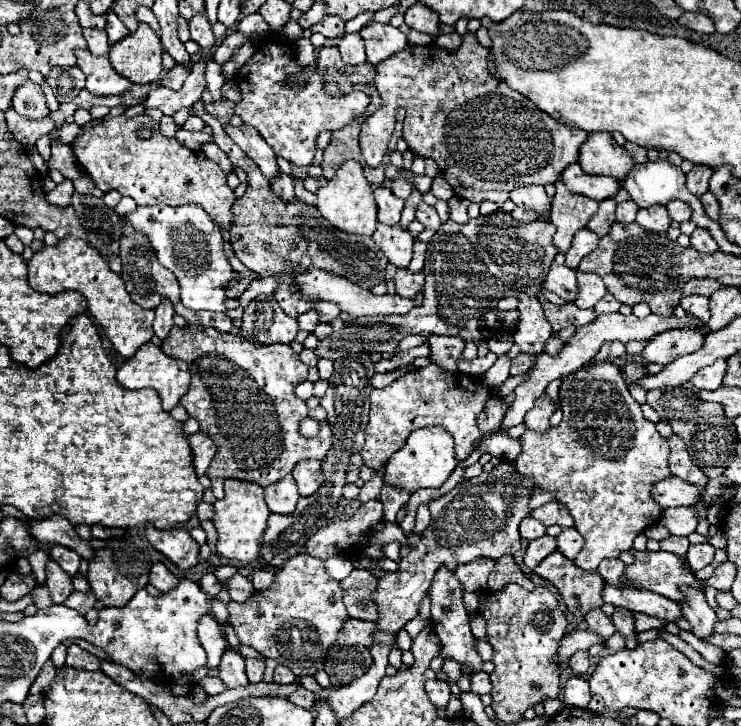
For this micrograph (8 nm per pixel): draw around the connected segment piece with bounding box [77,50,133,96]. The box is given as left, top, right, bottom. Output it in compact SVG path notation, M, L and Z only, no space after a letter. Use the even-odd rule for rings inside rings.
M79 50L77 66L85 72L87 90L95 96L119 96L133 86L131 80L115 72L107 56L93 56L89 50Z

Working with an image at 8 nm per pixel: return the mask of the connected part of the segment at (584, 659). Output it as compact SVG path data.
M581 650L581 652L577 652L577 654L573 654L571 658L569 658L569 666L573 668L573 672L575 674L585 674L585 672L589 672L589 652L587 650Z

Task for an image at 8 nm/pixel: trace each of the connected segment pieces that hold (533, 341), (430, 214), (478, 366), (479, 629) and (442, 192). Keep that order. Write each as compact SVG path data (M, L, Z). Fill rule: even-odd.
M519 296L519 314L521 322L519 328L513 334L515 344L519 346L521 352L537 356L543 352L545 342L551 338L551 324L543 316L541 302L531 296Z
M421 202L421 204L417 206L417 220L419 220L425 228L433 228L433 230L437 230L437 228L441 226L441 220L439 220L437 210L435 210L433 206L425 204L425 202Z
M489 352L485 358L475 358L475 360L471 360L471 362L459 362L457 364L457 368L459 368L459 372L463 372L463 374L473 374L473 376L481 376L481 374L485 374L491 366L493 366L493 362L497 360L497 354L493 354L493 352Z
M475 614L475 616L471 618L471 630L473 630L473 636L475 636L477 640L483 640L483 642L489 640L489 638L487 638L487 624L485 624L485 618L483 618L481 614Z
M439 174L433 178L433 186L431 186L431 192L441 198L441 200L451 200L455 194L453 194L453 188L449 186L449 182Z

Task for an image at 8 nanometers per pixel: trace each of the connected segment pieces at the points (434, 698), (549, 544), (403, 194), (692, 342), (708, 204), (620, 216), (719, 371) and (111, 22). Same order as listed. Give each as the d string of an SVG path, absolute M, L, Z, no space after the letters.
M427 680L425 682L425 692L427 692L429 700L435 704L435 708L439 708L439 710L447 708L449 698L451 698L451 690L449 690L447 682L443 682L443 680Z
M545 534L545 536L529 542L529 548L527 548L527 552L525 552L523 562L527 564L527 568L533 570L533 568L535 568L543 558L547 558L553 550L557 550L557 538Z
M397 178L397 180L393 180L393 184L391 184L391 192L393 192L397 198L401 198L401 200L407 200L407 196L411 194L411 190L413 190L413 184L411 184L409 180L405 180L405 178Z
M669 330L669 332L661 332L661 336L655 336L653 340L647 342L645 350L643 350L643 358L645 362L651 364L669 364L675 358L683 356L683 354L691 354L697 348L701 348L703 344L703 336L705 330Z
M705 192L703 196L701 196L701 204L703 204L703 208L705 208L705 214L711 218L711 220L719 220L719 204L717 204L717 200L715 200L715 196L711 194L711 192Z
M633 200L621 202L621 204L617 204L615 218L617 218L619 222L625 222L625 224L635 222L635 218L637 218L637 210L639 210L639 206L637 206L637 204L633 204Z
M717 360L711 366L701 368L701 372L697 372L689 382L697 388L697 390L717 390L721 386L721 380L725 376L725 360Z
M113 10L107 12L107 26L105 26L107 34L109 34L109 44L125 38L129 34L129 30L125 28L125 24L121 24L121 18L117 18L117 14Z

